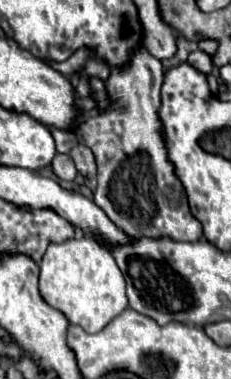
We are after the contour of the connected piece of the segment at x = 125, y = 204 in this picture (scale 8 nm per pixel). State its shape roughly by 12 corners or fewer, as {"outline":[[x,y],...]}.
{"outline":[[140,48],[80,126],[94,202],[134,238],[202,224],[158,116],[162,62]]}

